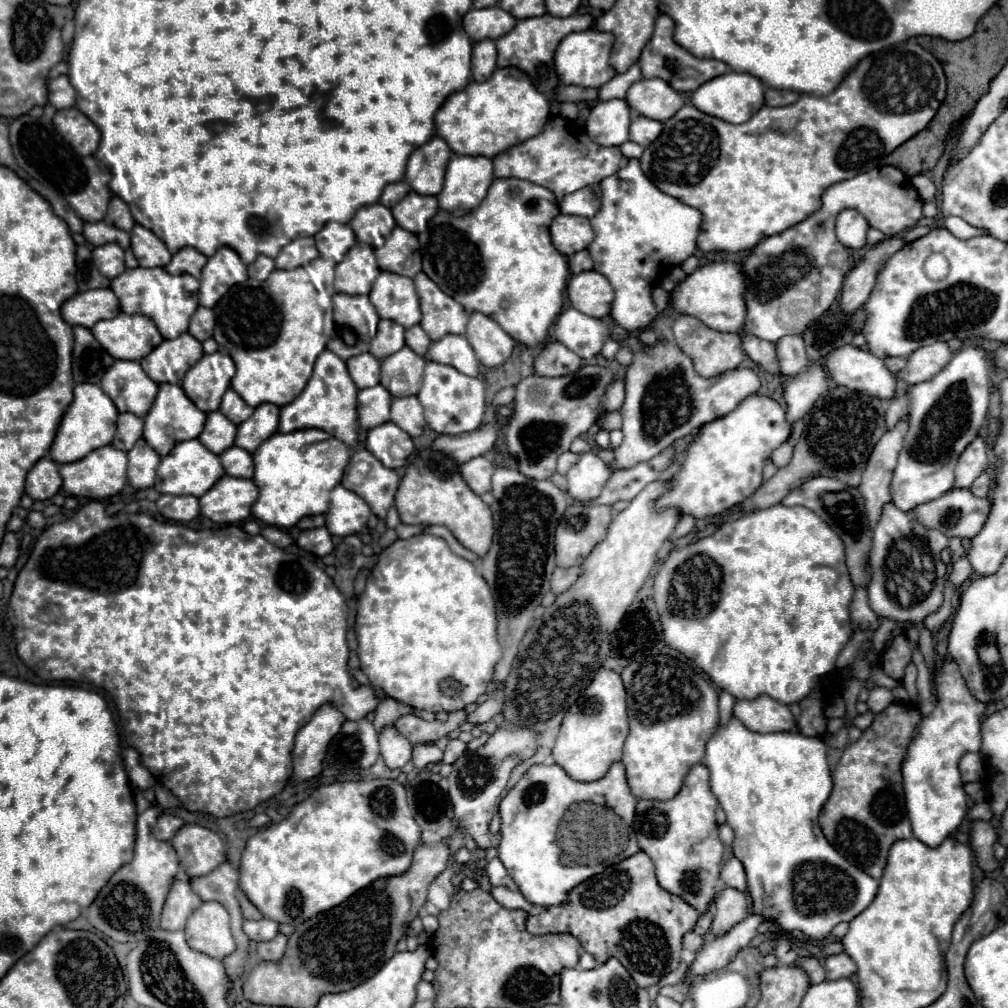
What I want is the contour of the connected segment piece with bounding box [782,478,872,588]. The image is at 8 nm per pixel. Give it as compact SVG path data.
M812 478L804 486L792 490L782 500L782 504L806 506L806 508L814 510L828 526L832 526L832 530L842 538L842 542L846 546L846 560L848 560L848 570L850 570L854 586L866 588L870 584L868 556L872 550L872 530L868 526L868 518L864 512L864 498L860 496L858 488L840 484L838 480L832 480L832 478Z

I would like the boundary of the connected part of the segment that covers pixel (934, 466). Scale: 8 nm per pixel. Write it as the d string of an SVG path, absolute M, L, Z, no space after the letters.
M966 346L954 352L950 364L928 382L910 388L910 430L906 450L898 456L892 478L892 502L910 512L920 504L932 502L954 488L954 466L964 448L978 436L988 414L990 398L990 354L980 346Z

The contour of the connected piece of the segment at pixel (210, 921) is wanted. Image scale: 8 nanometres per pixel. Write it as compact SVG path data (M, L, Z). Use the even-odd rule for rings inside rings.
M202 902L202 906L190 914L184 934L192 950L204 952L218 960L236 950L228 912L220 902Z

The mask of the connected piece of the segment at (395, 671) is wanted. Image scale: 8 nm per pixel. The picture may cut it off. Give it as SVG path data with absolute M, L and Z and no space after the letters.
M432 534L396 540L380 552L366 590L358 598L356 636L360 670L390 698L412 708L430 712L462 710L486 692L494 666L502 656L496 624L494 596L472 562L456 556L442 538Z

